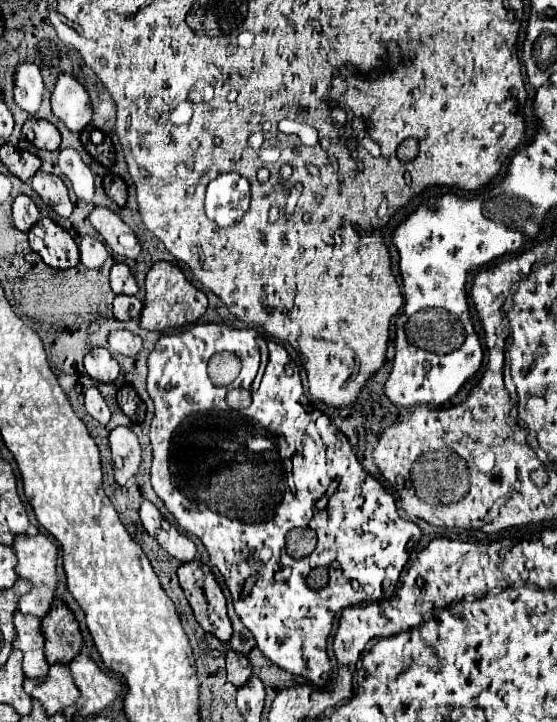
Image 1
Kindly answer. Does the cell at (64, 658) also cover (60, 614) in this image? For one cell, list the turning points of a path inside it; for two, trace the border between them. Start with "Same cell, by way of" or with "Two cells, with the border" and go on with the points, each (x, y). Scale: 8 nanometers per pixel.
Same cell, by way of (50, 633)

